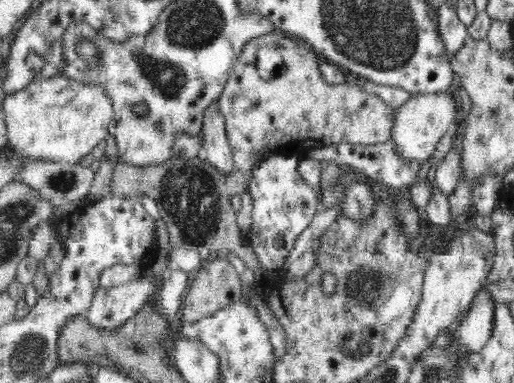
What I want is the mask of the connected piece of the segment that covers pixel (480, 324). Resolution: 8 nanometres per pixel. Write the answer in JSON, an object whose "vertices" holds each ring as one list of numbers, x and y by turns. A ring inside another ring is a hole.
{"vertices":[[481,291,476,293,473,300,476,301,474,310,462,319,458,335,463,344,469,344,471,352,479,352,487,344,487,339,491,335,491,321,493,321,495,305,485,302,489,301,489,298,485,298]]}

